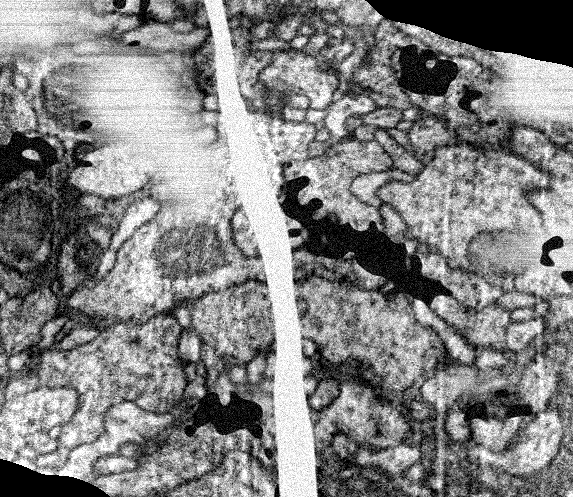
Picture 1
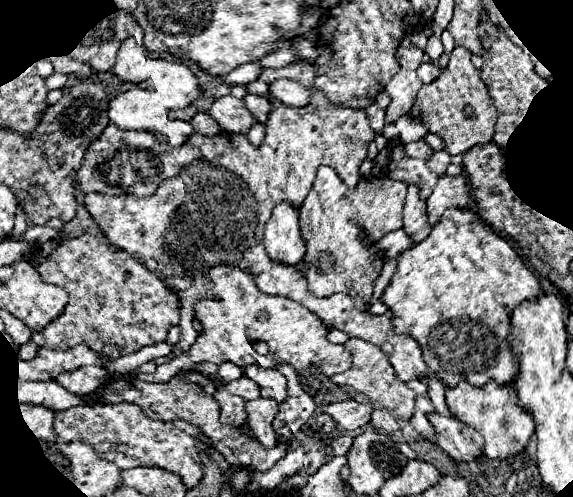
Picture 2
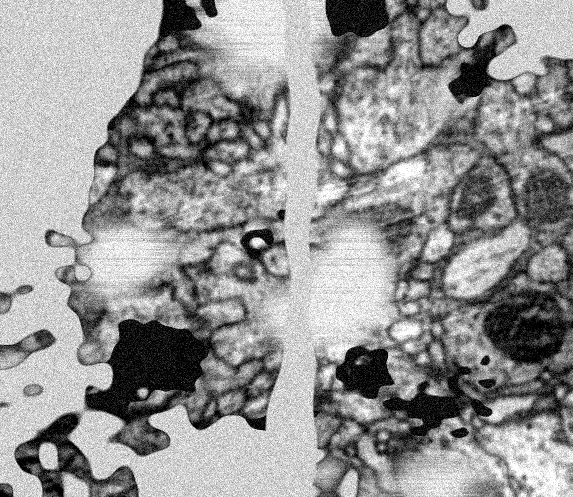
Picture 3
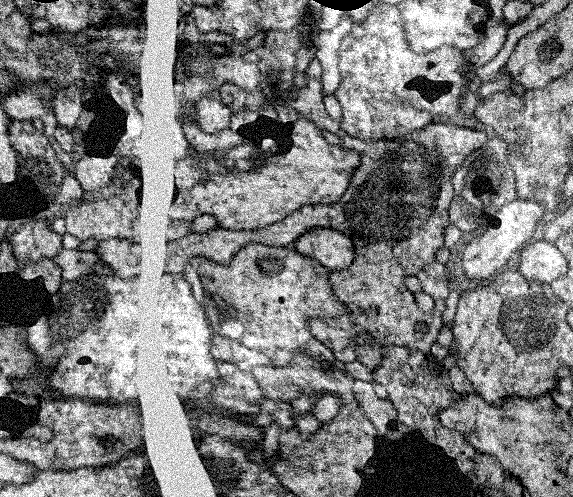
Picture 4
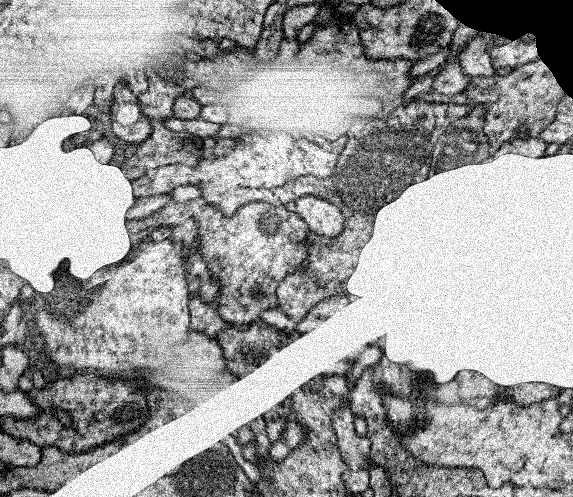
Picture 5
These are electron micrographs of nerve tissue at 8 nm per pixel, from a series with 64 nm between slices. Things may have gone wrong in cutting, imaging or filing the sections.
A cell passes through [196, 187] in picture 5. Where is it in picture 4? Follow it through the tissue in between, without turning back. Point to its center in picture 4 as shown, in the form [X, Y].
[201, 224]

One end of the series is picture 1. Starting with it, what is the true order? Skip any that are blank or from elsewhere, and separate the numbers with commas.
1, 3, 2, 4, 5

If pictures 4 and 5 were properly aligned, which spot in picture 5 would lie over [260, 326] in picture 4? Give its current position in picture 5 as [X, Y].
[236, 293]

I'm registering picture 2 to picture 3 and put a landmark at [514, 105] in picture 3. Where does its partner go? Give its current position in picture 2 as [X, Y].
[29, 192]

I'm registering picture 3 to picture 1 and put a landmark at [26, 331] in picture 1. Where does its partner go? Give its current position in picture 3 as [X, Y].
[500, 106]

